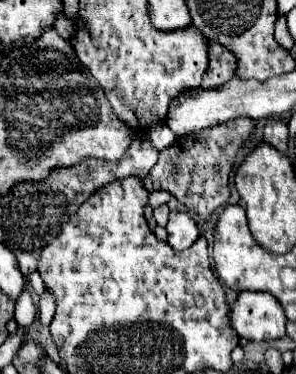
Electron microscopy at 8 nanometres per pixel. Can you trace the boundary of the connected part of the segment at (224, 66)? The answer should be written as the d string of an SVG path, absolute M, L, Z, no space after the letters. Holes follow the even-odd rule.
M211 42L211 54L209 54L209 68L203 76L203 88L213 88L221 86L223 82L229 82L235 76L237 70L237 58L227 56L227 48L221 48L219 44ZM223 52L225 56L219 56Z

